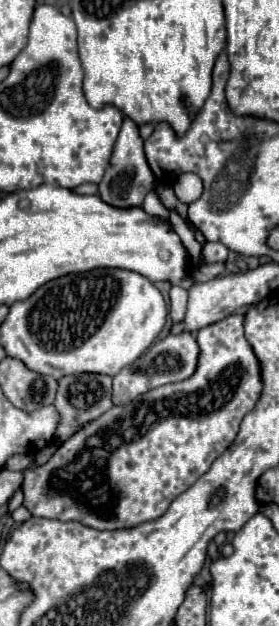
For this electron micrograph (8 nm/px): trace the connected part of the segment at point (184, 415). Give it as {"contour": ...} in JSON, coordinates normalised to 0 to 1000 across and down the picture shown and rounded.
{"contour":[[[817,503],[810,510],[760,516],[746,522],[731,522],[724,529],[710,529],[710,551],[717,551],[717,577],[710,577],[710,593],[652,609],[652,612],[609,612],[609,615],[581,615],[559,621],[538,621],[523,628],[509,628],[495,637],[452,644],[452,647],[409,647],[394,657],[380,657],[373,663],[358,663],[351,669],[308,676],[308,682],[294,682],[287,688],[272,688],[237,708],[222,708],[208,714],[208,720],[186,727],[186,733],[151,743],[151,746],[100,746],[86,752],[86,772],[79,772],[79,784],[86,784],[86,810],[122,823],[122,826],[165,826],[165,829],[208,829],[208,832],[280,832],[294,839],[337,842],[337,845],[437,845],[437,842],[480,842],[502,839],[516,832],[552,832],[566,829],[602,810],[609,804],[659,788],[674,778],[688,778],[767,740],[774,730],[789,730],[846,701],[853,682],[867,666],[910,653],[910,647],[925,644],[932,631],[939,631],[939,589],[932,589],[932,577],[910,567],[910,558],[896,554],[896,548],[875,538],[875,503]]]}

